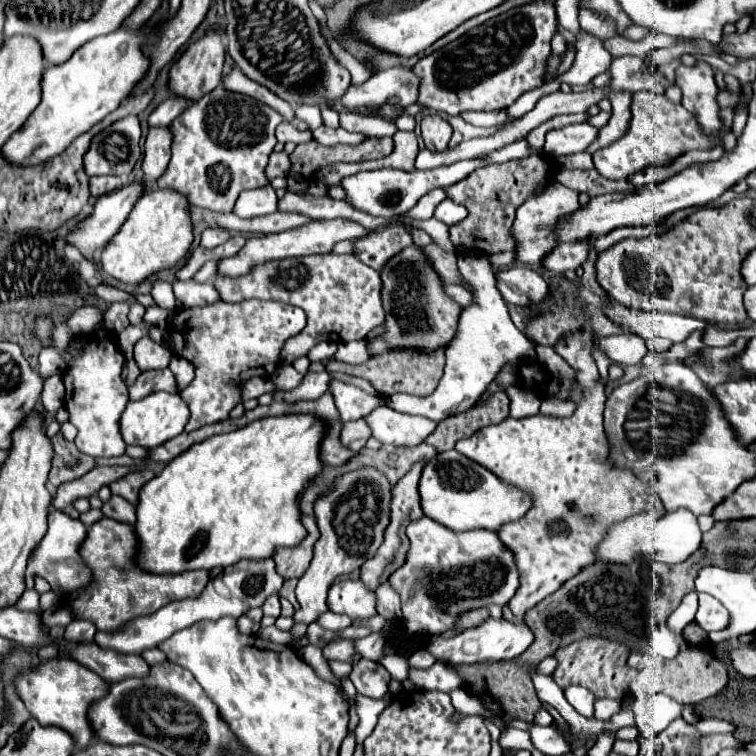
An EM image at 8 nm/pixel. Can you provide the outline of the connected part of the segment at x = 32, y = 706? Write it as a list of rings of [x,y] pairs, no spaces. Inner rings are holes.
[[[56,657],[40,663],[36,671],[24,671],[16,679],[16,691],[40,725],[54,725],[64,729],[66,733],[70,733],[70,737],[74,737],[78,749],[84,749],[90,741],[96,739],[96,733],[92,733],[92,725],[88,725],[88,709],[92,707],[92,701],[98,701],[100,697],[104,697],[104,693],[108,693],[108,683],[88,667],[80,665],[78,661],[64,661]]]

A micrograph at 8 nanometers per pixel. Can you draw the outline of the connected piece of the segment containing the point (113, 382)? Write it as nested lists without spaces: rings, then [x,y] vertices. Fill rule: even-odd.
[[[88,337],[82,357],[72,361],[68,375],[64,375],[64,405],[70,411],[70,423],[78,429],[74,443],[82,453],[92,457],[116,457],[126,451],[124,439],[120,437],[120,417],[128,403],[128,389],[120,379],[124,355],[120,353],[118,343],[106,339],[110,337]]]

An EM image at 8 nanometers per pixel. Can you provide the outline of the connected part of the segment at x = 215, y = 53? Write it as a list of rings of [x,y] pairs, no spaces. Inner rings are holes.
[[[208,31],[206,37],[192,43],[186,53],[172,65],[168,77],[168,89],[176,97],[184,97],[190,101],[198,101],[206,93],[210,93],[222,79],[222,65],[224,65],[224,47],[222,37],[218,31]]]

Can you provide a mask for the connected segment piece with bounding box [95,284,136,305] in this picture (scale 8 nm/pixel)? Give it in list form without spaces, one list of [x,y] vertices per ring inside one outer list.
[[[105,284],[97,286],[95,294],[108,305],[121,301],[131,305],[136,300],[134,295]]]

